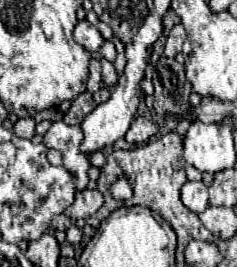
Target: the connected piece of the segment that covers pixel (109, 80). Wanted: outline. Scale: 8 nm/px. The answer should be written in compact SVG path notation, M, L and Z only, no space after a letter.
M101 58L101 78L103 78L103 84L107 88L113 88L117 84L117 78L119 78L115 72L115 66L105 58Z

